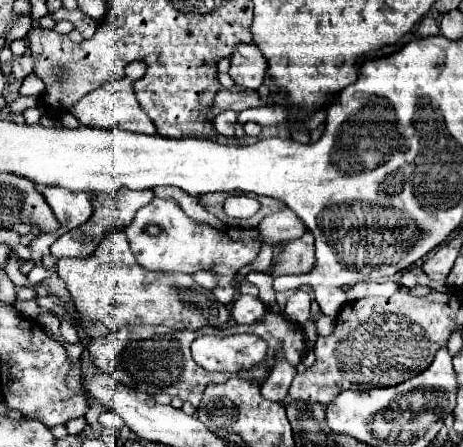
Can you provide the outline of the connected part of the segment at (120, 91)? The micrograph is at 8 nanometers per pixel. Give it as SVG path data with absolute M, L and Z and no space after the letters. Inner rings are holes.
M113 79L103 83L101 87L93 89L91 93L87 93L85 97L81 97L71 113L89 127L103 127L103 129L123 129L123 131L135 131L135 133L147 133L147 135L155 135L157 129L153 125L153 121L145 115L145 111L139 107L137 97L133 93L133 85L131 79Z

